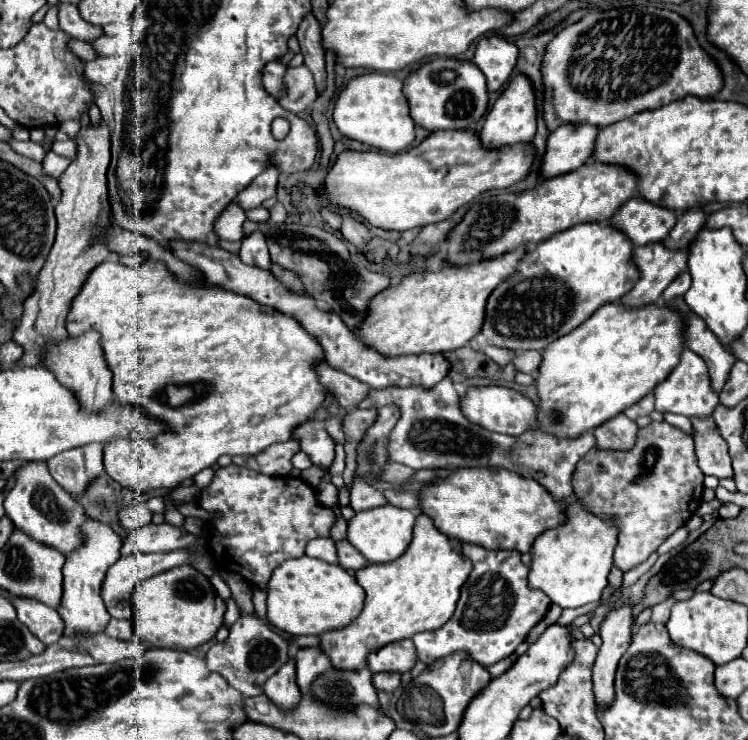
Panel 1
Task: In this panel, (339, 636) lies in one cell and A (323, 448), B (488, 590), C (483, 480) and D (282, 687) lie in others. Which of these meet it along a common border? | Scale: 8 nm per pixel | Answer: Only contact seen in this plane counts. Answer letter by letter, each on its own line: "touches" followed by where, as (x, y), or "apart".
A: apart
B: touches (458, 594)
C: touches (437, 528)
D: apart

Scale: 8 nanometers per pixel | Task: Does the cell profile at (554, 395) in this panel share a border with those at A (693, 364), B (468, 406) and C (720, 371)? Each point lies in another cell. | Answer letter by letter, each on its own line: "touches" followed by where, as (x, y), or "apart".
A: touches (670, 371)
B: touches (536, 416)
C: touches (684, 322)

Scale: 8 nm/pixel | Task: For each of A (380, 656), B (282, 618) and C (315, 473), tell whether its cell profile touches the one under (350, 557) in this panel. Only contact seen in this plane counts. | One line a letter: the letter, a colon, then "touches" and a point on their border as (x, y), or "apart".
A: apart
B: touches (342, 567)
C: apart

